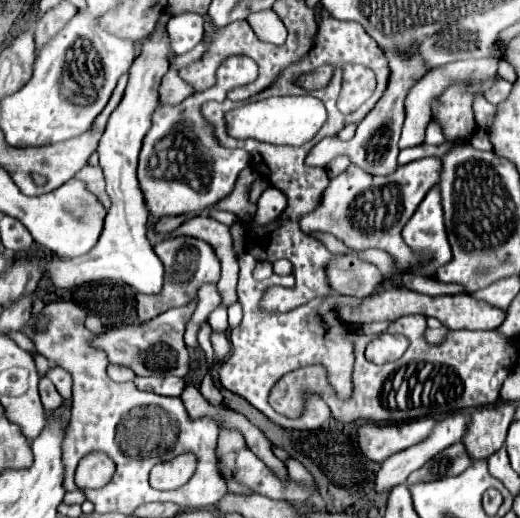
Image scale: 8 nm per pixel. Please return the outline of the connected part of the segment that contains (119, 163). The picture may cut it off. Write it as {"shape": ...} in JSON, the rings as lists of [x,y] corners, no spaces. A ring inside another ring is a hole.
{"shape":[[[152,32],[150,38],[142,46],[142,54],[134,60],[130,68],[124,98],[118,104],[118,108],[112,112],[112,116],[108,118],[106,132],[98,146],[100,166],[106,176],[106,190],[112,200],[112,206],[106,214],[104,232],[98,244],[90,250],[90,254],[84,254],[82,258],[72,258],[72,260],[54,258],[50,262],[50,276],[58,288],[80,286],[80,284],[98,282],[98,280],[122,280],[140,294],[156,296],[162,290],[164,266],[160,258],[154,254],[146,238],[146,222],[150,212],[144,204],[146,200],[140,190],[136,168],[138,168],[138,154],[142,148],[142,140],[148,134],[152,126],[152,114],[160,104],[158,86],[160,86],[160,78],[168,70],[168,56],[170,56],[168,34]]]}

